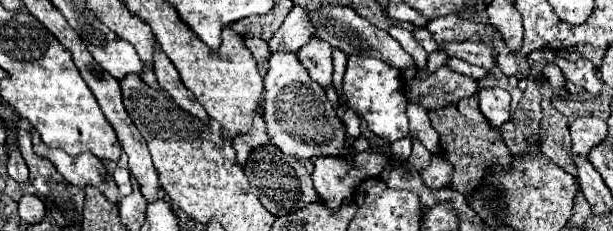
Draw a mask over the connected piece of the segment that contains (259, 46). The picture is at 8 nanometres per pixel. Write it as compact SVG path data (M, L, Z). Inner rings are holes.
M247 38L245 44L247 44L247 48L253 52L253 56L255 56L257 64L259 64L261 72L267 72L267 70L269 70L267 60L269 60L269 56L271 56L271 52L269 52L269 48L267 48L267 42L263 42L261 38Z

